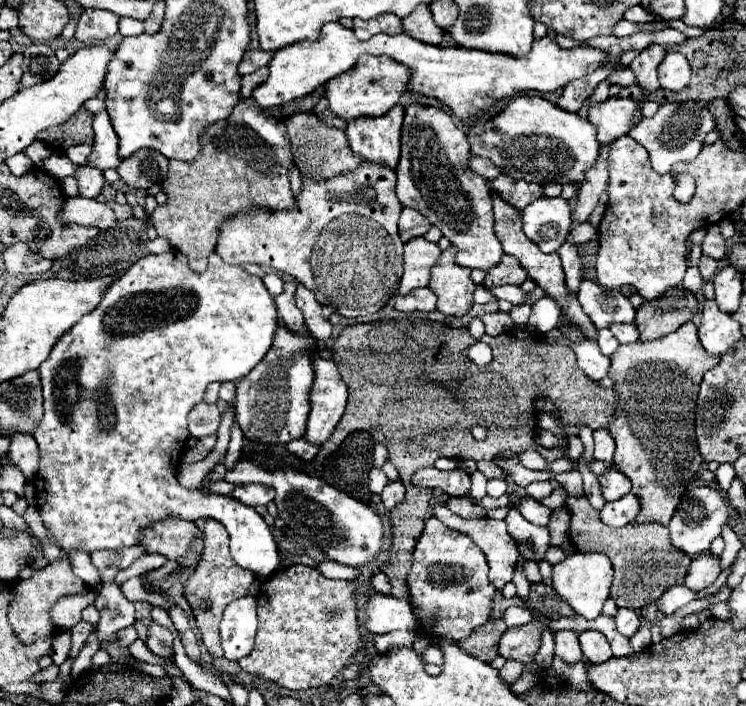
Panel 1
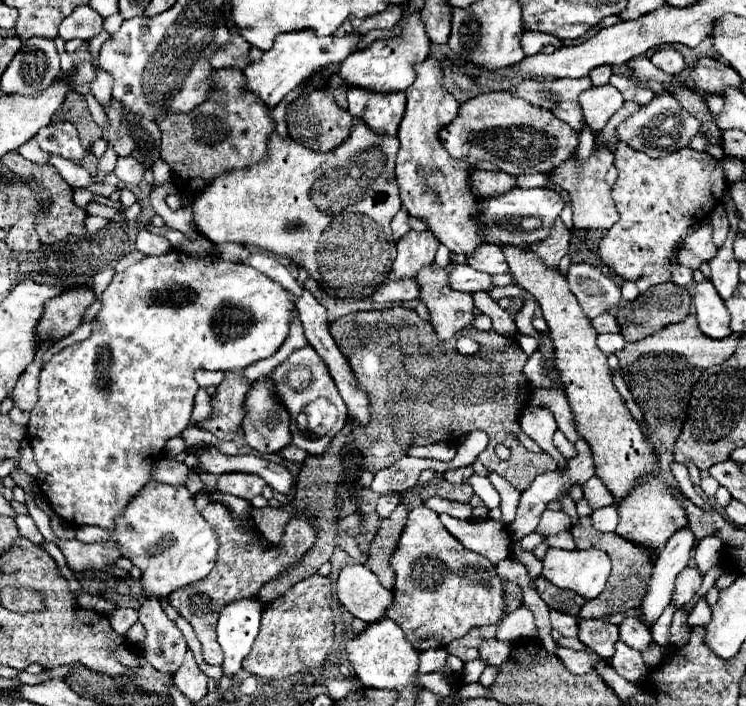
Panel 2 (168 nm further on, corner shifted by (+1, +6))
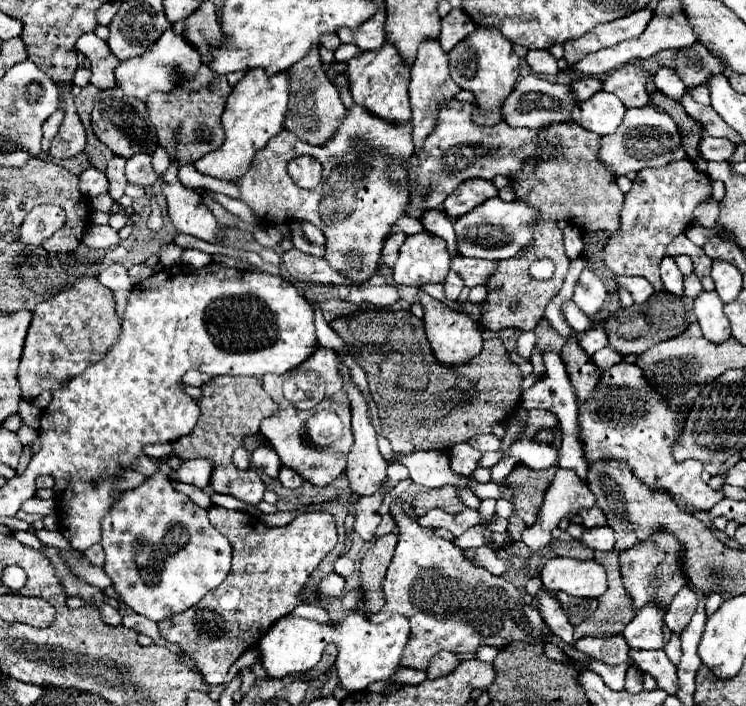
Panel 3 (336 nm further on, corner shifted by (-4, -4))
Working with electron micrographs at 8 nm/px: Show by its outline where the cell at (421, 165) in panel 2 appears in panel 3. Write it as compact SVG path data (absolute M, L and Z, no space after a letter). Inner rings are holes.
M436 40L422 42L422 46L418 48L418 56L414 60L414 66L412 66L410 88L408 88L410 106L412 106L412 134L414 134L414 148L416 150L422 148L424 138L438 124L438 106L442 106L442 102L454 100L460 90L462 88L458 88L456 82L450 78L448 54L440 48L440 44Z

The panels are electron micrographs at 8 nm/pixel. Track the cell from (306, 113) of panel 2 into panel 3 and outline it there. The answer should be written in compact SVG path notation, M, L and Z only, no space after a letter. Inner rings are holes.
M314 48L302 62L296 62L290 68L290 102L286 114L286 130L296 134L300 140L318 146L330 142L334 130L338 130L338 122L344 116L346 116L346 108L338 96L336 86L332 86L330 80L326 78L320 64L318 48Z

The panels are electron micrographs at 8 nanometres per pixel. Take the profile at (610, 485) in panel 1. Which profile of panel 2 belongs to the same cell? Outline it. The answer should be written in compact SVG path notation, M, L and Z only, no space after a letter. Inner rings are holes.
M597 476L589 478L583 484L583 496L585 496L591 510L599 510L603 506L613 504L613 496L609 496L609 490L605 488L605 484L601 484L601 480L597 480Z

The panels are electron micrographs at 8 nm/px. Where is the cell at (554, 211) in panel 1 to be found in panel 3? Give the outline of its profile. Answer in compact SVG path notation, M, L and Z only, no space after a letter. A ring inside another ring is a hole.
M502 198L486 200L468 214L456 218L454 230L458 238L458 248L462 256L484 258L484 260L508 260L514 258L522 248L532 242L534 226L538 222L538 212L526 202L504 202Z

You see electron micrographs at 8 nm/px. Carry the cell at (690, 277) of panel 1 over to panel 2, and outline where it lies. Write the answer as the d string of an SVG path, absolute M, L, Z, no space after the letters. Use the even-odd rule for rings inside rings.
M671 262L671 280L673 280L675 284L679 284L679 286L691 284L691 282L693 282L691 274L693 274L693 270L689 270L689 268L685 268L685 266L677 264L677 262Z

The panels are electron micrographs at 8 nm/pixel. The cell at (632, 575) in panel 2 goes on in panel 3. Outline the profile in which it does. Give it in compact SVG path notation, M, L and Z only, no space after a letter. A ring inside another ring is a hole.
M596 550L598 564L602 564L608 572L608 590L598 598L598 610L574 628L574 640L582 636L614 636L620 634L622 628L634 616L632 598L622 582L622 572L618 566L618 554L614 550L604 552Z

